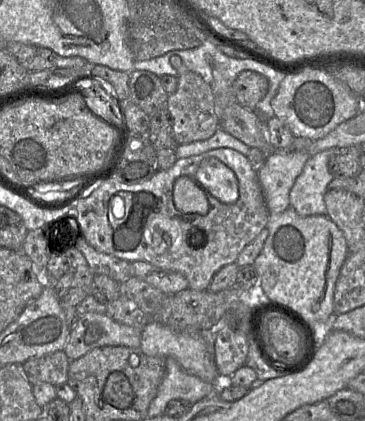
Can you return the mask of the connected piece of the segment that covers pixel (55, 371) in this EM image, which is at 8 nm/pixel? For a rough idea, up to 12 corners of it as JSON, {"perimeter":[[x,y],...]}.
{"perimeter":[[63,350],[27,360],[29,381],[67,383],[70,359]]}

